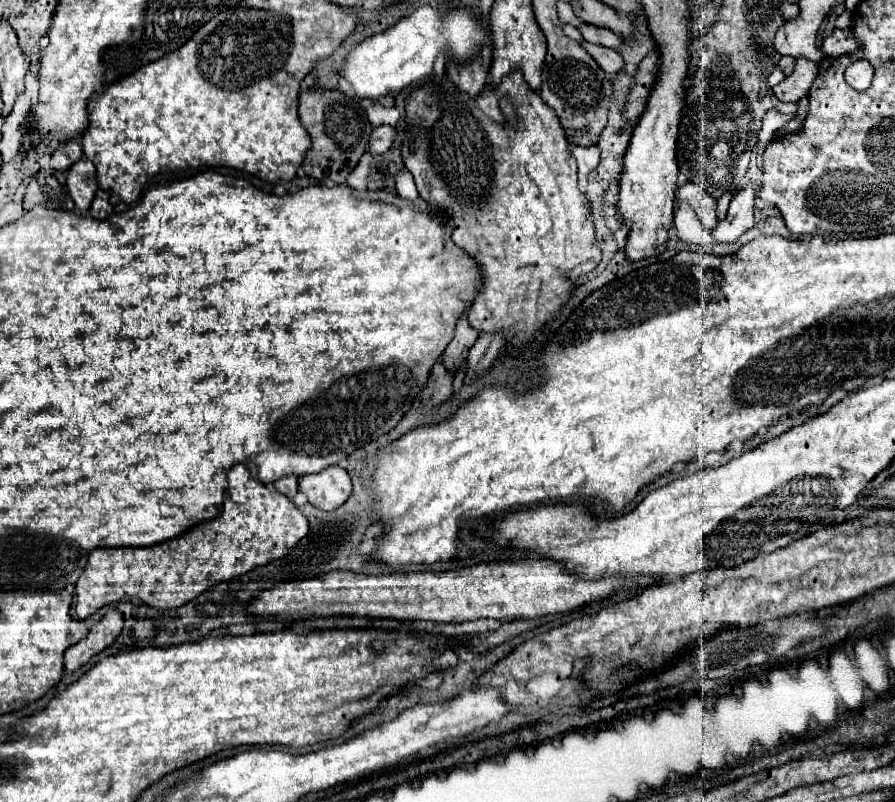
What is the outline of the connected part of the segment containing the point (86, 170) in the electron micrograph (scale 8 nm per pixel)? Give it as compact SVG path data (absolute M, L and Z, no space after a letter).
M79 159L69 167L67 171L67 189L71 199L75 201L75 207L79 213L87 215L87 207L91 205L91 199L97 193L97 179L95 179L95 167L89 159Z

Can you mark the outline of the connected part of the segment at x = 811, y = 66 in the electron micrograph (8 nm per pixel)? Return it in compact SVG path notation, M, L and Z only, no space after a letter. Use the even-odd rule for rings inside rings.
M799 57L795 59L793 73L787 75L777 87L773 87L773 93L779 101L799 101L807 97L815 77L817 77L817 63L811 63L805 57Z

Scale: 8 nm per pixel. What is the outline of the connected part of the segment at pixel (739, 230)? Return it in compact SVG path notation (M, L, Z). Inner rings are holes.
M753 185L745 191L739 191L737 197L733 197L729 203L727 219L721 221L713 231L713 239L719 243L735 243L745 231L749 231L755 225L753 203L755 203Z

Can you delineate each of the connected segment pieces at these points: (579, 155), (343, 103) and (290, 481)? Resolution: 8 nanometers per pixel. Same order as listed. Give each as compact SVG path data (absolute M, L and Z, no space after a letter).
M577 145L577 147L571 147L571 153L579 165L579 181L581 181L581 185L585 185L589 171L593 171L599 163L599 147L597 145L589 145L589 147Z
M305 89L299 93L299 119L303 121L303 125L311 137L311 149L303 157L303 165L301 165L303 171L313 179L331 179L335 183L345 183L347 175L355 169L361 155L369 147L371 123L365 117L365 109L357 101L349 99L347 95L343 95L337 89L325 89L325 91L323 89Z
M289 475L289 477L285 477L285 479L279 479L277 483L275 483L275 489L281 493L281 495L285 495L287 499L291 499L293 501L293 497L297 495L297 477L295 475Z

